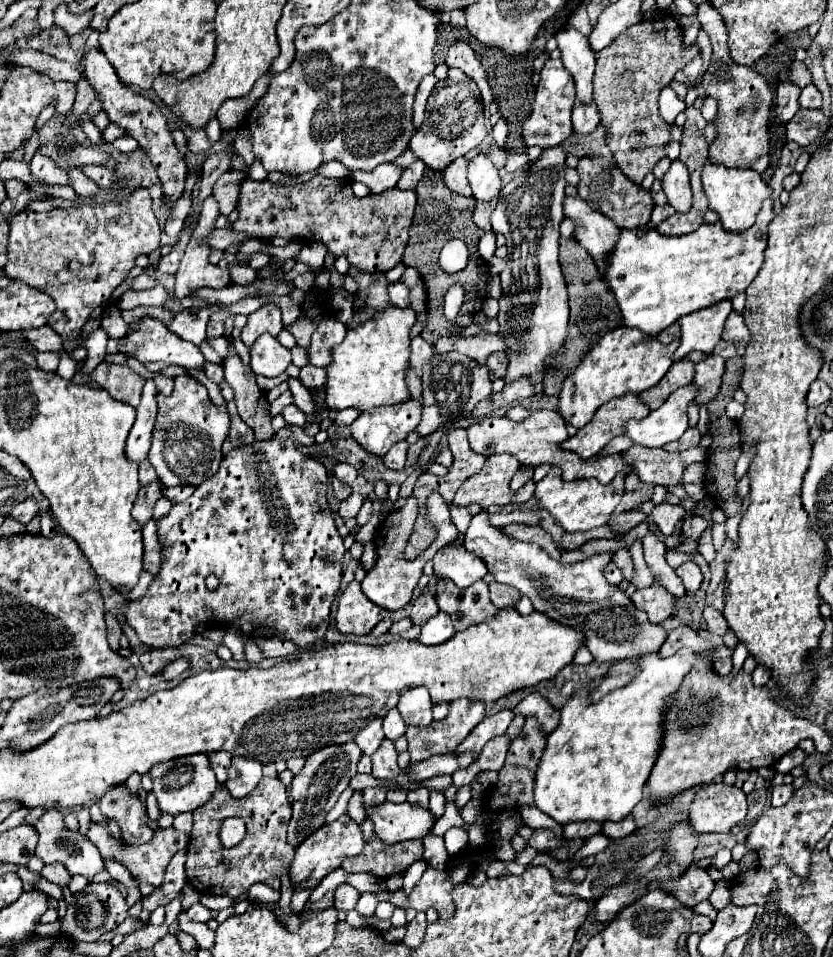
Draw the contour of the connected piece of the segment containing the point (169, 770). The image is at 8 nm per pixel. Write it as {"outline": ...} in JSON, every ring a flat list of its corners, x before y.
{"outline":[[190,754,180,756,162,764,156,764,150,770,150,778,154,784,154,796,158,800,158,806,166,814,180,814,180,812,192,812,198,806,202,806,206,800,210,800,212,792,218,788,218,780,214,776,214,770,210,768,210,760,206,754]]}

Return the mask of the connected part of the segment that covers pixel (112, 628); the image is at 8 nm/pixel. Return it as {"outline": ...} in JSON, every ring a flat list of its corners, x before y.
{"outline":[[106,614,106,626,108,626,108,644,114,652,118,652,118,648,120,648,118,640,122,636,122,628,120,628,118,620,112,614]]}

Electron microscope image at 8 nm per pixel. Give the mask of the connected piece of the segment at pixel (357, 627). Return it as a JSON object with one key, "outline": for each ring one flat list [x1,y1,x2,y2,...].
{"outline":[[352,580,340,594,336,610,336,628,344,634,368,634,374,624,388,616,390,612,366,600,364,592,360,590,360,582]]}

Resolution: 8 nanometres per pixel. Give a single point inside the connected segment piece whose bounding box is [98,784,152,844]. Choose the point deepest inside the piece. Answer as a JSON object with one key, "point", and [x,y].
{"point":[127,810]}

